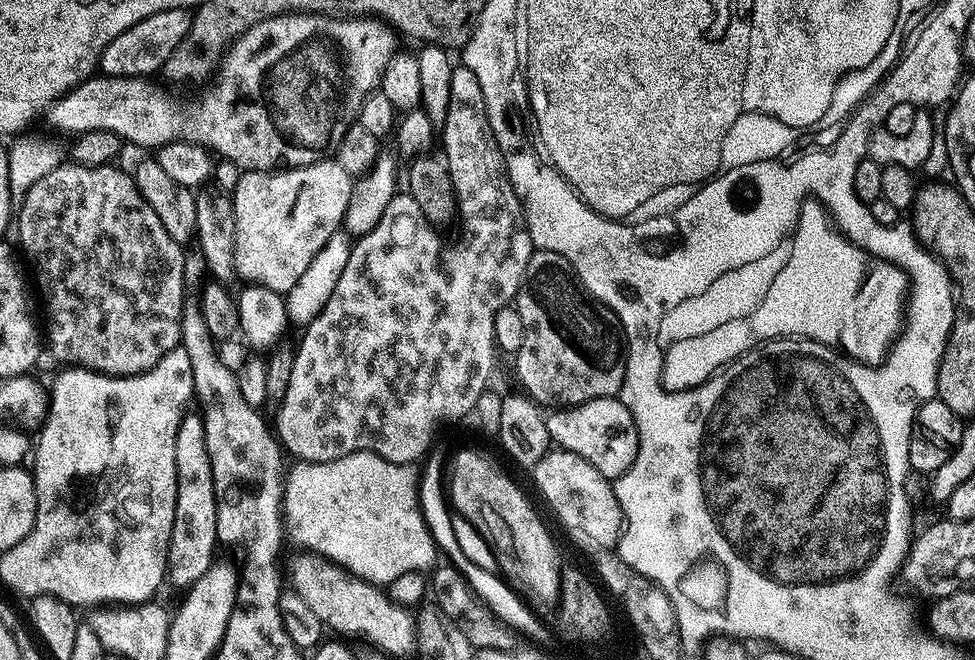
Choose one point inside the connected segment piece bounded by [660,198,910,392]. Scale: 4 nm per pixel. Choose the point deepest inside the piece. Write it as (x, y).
(824, 288)

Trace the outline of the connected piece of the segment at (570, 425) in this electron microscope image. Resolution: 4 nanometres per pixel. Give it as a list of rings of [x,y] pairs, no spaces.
[[[614,396],[594,398],[573,408],[557,408],[546,416],[546,430],[549,441],[557,449],[578,454],[586,458],[594,470],[598,470],[607,480],[615,482],[634,462],[638,454],[638,430],[634,418],[620,399]]]

